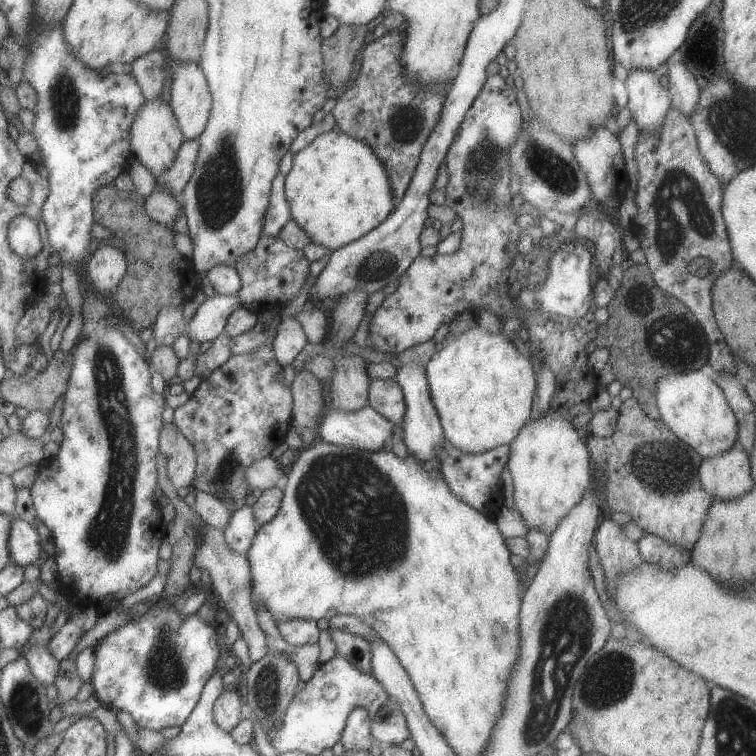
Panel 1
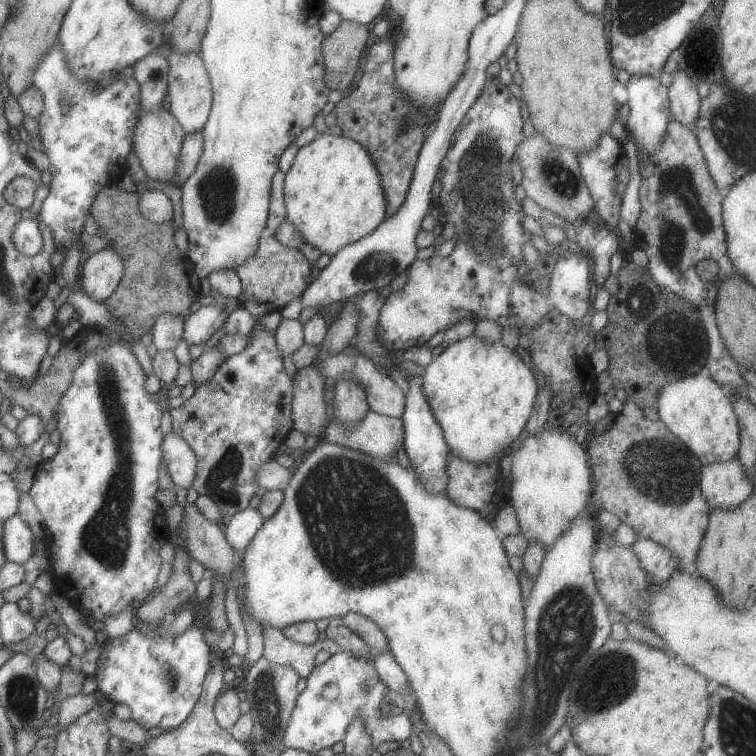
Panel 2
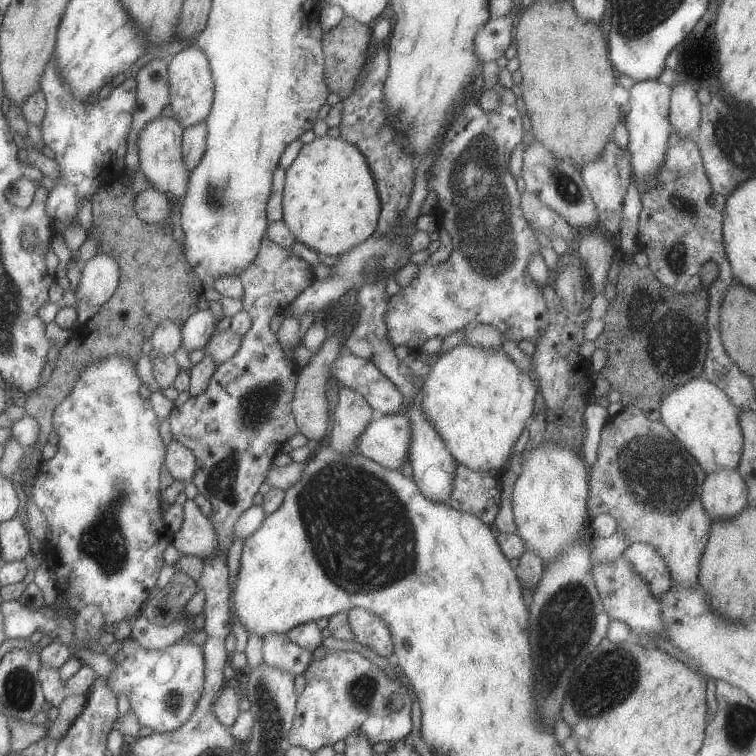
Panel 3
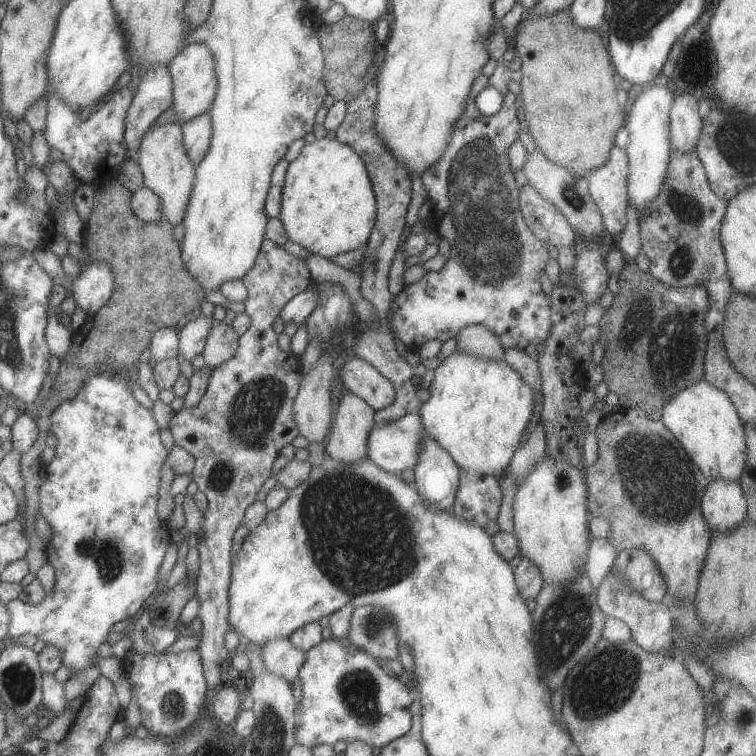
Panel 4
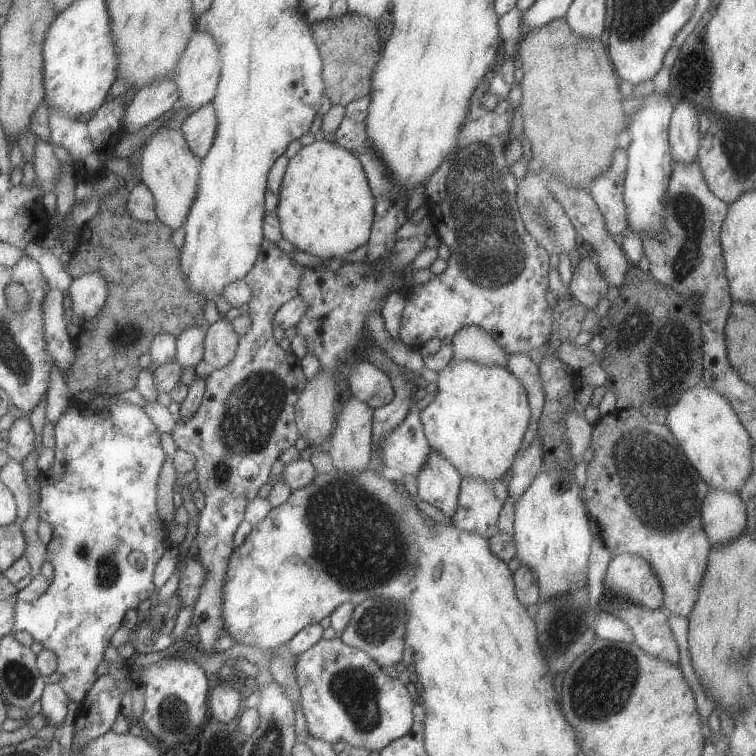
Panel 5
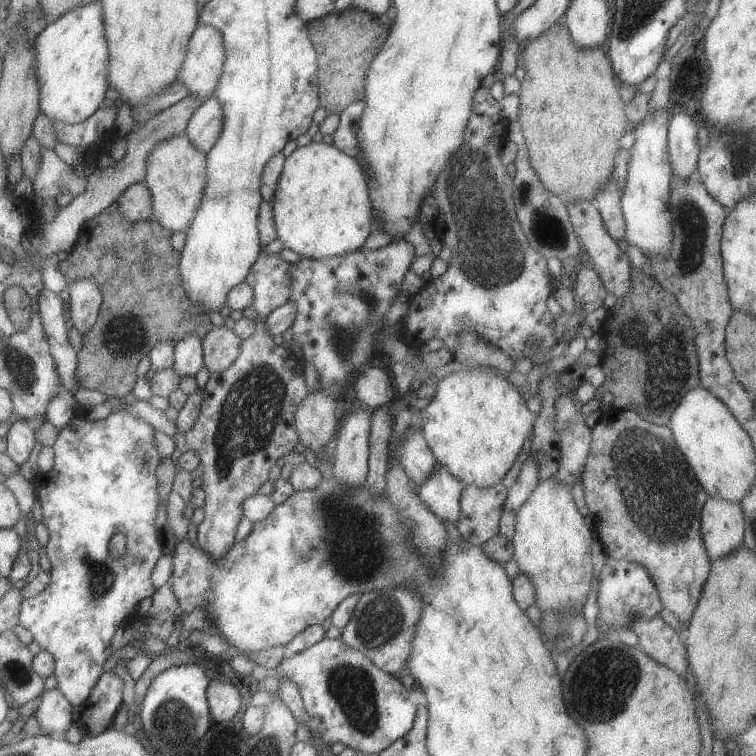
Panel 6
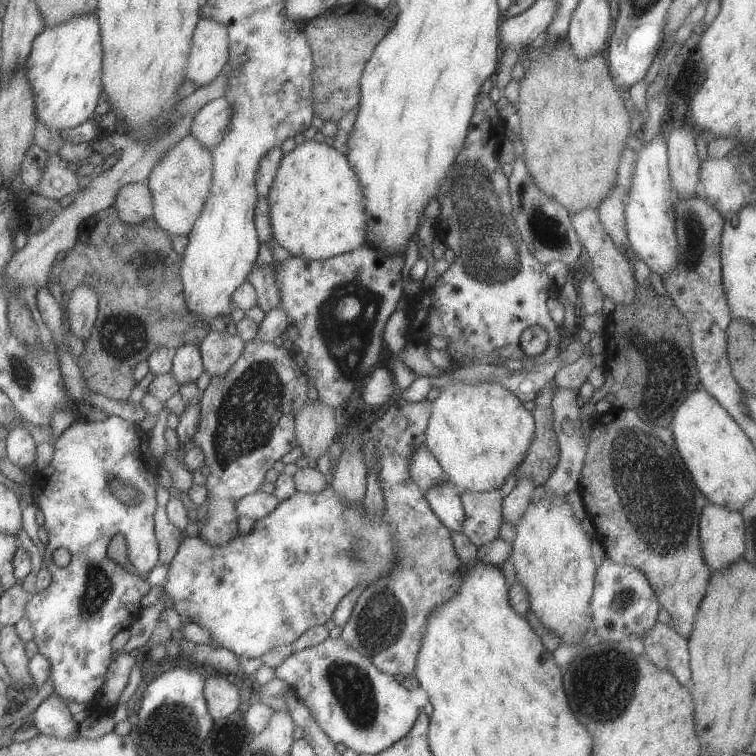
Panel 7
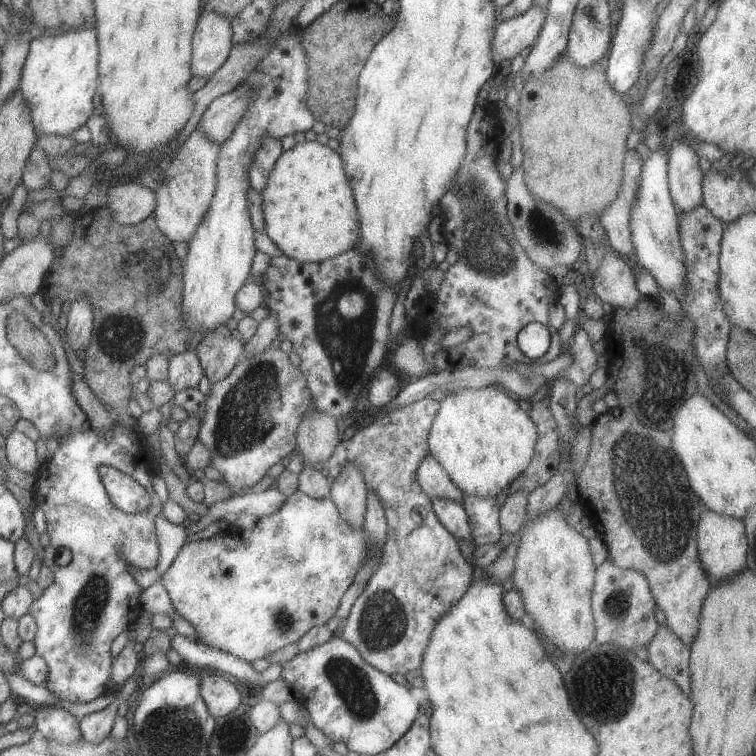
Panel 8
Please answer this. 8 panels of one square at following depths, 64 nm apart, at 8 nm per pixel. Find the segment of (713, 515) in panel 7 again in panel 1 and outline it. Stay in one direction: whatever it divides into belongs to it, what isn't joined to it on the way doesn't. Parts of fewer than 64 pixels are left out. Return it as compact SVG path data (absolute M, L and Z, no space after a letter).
M737 442L726 452L701 460L698 478L712 499L735 499L754 486L750 459Z

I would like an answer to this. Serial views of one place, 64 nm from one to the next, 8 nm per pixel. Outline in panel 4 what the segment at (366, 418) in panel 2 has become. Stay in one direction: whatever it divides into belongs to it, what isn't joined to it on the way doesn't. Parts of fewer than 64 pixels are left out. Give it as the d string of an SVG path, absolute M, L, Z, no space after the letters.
M411 412L401 416L393 422L381 422L374 424L367 436L367 458L374 462L379 468L388 473L413 470L417 462L419 442L424 430L418 412Z

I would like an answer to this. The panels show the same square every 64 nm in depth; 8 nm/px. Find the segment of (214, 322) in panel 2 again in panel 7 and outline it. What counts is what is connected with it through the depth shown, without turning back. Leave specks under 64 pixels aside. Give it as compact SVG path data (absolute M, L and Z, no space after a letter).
M183 344L183 346L179 346L177 350L174 350L170 373L179 386L183 386L187 382L195 383L201 372L202 362L198 346Z

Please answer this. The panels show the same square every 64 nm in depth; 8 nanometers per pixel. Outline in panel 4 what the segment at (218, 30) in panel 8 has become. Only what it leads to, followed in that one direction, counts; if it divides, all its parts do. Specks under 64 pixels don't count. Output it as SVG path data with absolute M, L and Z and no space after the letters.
M199 42L188 43L168 64L173 88L173 110L179 124L209 112L215 96L217 78L215 78L215 62L211 52Z

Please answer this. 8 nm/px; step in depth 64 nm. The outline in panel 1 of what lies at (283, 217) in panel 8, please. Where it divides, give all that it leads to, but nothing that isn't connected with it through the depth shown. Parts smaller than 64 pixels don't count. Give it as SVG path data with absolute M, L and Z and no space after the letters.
M341 131L319 133L312 142L309 142L307 146L301 148L297 154L293 155L292 168L287 176L284 177L284 194L290 207L290 219L307 234L311 243L322 245L332 251L358 240L361 236L364 236L365 233L375 229L387 216L391 215L391 212L395 208L390 183L384 165L379 161L374 150L367 144L364 144L360 139L350 138L342 134Z

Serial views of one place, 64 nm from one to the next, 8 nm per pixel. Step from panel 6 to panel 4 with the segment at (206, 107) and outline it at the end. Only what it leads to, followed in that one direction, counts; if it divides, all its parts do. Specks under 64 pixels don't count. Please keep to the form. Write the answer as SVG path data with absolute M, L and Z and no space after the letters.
M203 112L187 122L180 124L182 142L187 158L195 166L203 160L211 140L211 118L209 112Z

